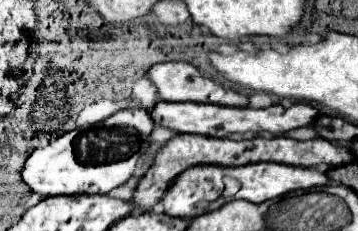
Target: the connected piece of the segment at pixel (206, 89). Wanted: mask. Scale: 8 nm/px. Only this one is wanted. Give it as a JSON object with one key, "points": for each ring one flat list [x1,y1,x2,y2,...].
{"points":[[189,62,155,64,147,70,147,78,155,84,161,100,167,100,167,102,211,102,211,104,221,104,221,106,247,106,249,104,249,100,243,94,237,94,233,90,223,90,221,84,215,84,213,80,203,78,201,72]]}

